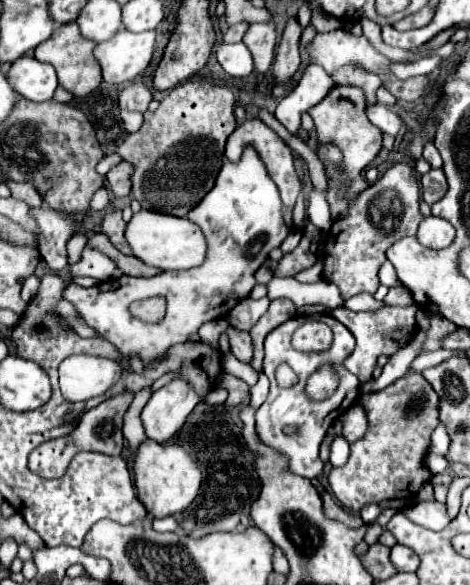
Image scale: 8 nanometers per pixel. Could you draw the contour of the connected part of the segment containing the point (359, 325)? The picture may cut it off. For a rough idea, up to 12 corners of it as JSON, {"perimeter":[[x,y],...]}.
{"perimeter":[[416,303],[380,311],[338,307],[332,317],[356,337],[346,359],[360,383],[378,355],[392,355],[416,329]]}

